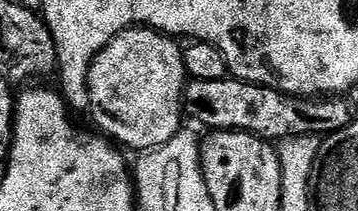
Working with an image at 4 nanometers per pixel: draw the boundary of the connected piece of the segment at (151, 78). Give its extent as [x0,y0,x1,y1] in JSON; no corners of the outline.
[87,27,186,150]

